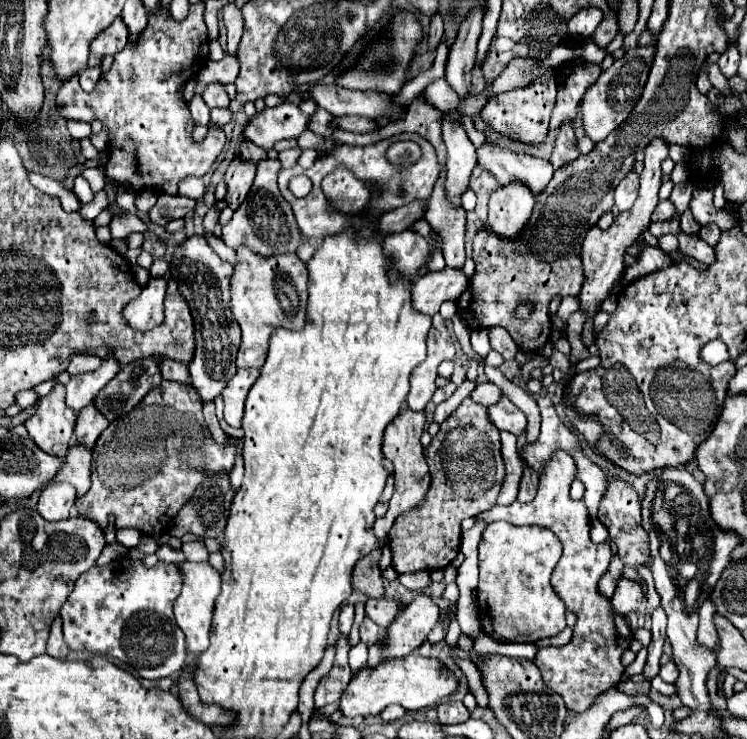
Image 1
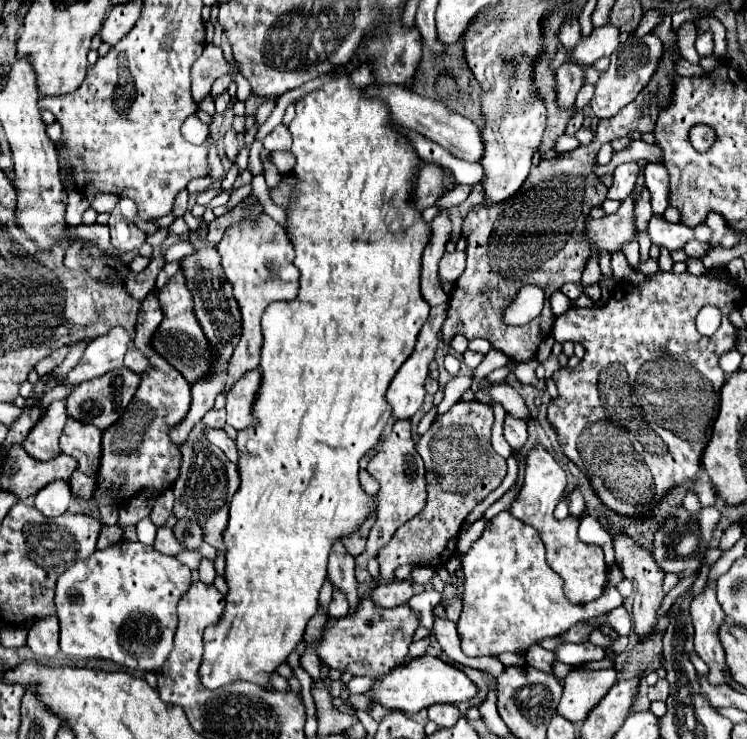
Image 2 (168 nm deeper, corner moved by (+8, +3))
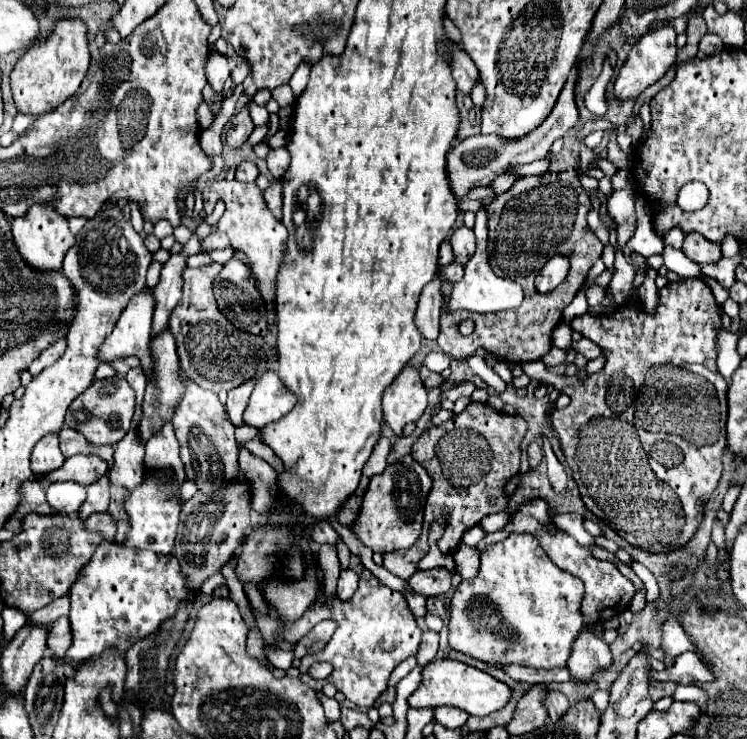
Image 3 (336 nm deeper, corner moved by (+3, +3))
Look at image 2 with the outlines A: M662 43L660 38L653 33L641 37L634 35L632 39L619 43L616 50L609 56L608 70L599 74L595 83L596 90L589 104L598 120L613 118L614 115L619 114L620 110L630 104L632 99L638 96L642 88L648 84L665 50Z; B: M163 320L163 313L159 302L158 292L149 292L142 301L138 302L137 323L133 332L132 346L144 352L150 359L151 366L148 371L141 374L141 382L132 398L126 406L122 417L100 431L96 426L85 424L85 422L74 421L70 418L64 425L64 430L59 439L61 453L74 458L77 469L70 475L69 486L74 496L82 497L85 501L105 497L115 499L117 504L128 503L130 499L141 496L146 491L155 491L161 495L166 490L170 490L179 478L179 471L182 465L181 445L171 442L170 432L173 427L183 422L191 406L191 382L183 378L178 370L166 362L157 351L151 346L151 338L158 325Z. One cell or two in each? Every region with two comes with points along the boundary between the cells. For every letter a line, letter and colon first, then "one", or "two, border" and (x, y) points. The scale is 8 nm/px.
A: one
B: two, border (102, 431), (99, 462), (94, 481), (95, 489), (92, 493), (93, 498)

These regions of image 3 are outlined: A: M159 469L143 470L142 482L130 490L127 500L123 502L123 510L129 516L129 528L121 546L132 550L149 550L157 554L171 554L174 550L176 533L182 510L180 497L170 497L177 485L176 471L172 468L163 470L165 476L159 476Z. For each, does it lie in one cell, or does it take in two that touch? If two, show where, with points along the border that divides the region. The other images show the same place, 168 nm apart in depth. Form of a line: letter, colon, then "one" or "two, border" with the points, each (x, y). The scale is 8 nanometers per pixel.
A: one

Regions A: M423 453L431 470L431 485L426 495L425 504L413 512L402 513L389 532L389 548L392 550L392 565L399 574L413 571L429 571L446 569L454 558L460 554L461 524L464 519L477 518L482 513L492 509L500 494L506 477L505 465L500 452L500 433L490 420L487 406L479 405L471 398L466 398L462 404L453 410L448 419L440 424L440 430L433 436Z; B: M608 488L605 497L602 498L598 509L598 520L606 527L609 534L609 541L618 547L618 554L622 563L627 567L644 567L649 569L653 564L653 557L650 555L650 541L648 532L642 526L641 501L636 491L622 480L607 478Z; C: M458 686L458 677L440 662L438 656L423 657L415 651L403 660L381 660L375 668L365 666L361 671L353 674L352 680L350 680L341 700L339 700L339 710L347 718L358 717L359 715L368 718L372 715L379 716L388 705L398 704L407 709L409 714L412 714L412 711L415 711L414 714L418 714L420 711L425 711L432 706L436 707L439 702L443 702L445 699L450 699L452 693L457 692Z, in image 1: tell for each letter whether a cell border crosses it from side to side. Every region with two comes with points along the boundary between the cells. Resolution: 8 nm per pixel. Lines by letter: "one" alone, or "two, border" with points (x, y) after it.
A: one
B: one
C: one

